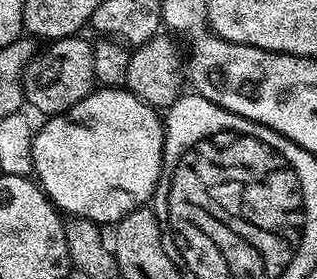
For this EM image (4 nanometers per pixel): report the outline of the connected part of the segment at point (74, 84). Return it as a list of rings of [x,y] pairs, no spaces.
[[[74,35],[61,38],[48,44],[43,54],[36,54],[29,62],[22,77],[22,89],[27,105],[43,113],[45,117],[57,116],[65,113],[81,102],[96,86],[94,75],[94,51],[90,42],[83,40],[82,36]]]

